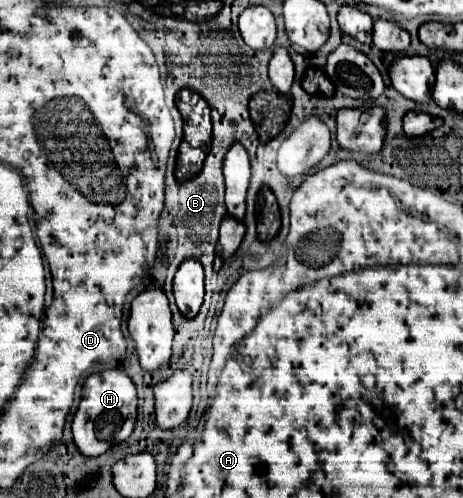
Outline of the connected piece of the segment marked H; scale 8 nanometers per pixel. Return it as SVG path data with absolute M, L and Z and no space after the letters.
M119 369L91 375L83 385L83 401L73 419L73 439L85 457L99 457L113 445L129 439L137 417L137 391L129 375Z

